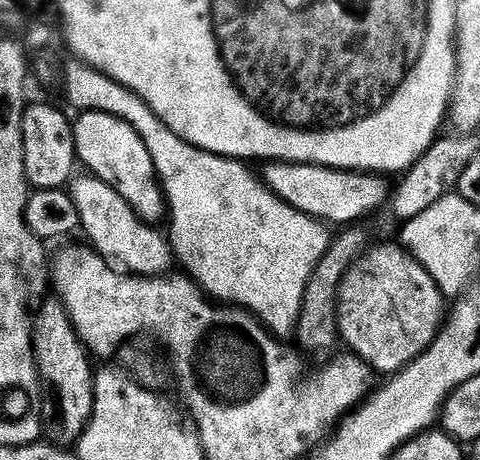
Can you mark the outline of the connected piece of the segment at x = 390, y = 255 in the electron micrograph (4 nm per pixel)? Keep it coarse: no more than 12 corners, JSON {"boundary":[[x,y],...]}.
{"boundary":[[397,242],[337,295],[344,347],[399,371],[437,337],[446,297]]}

